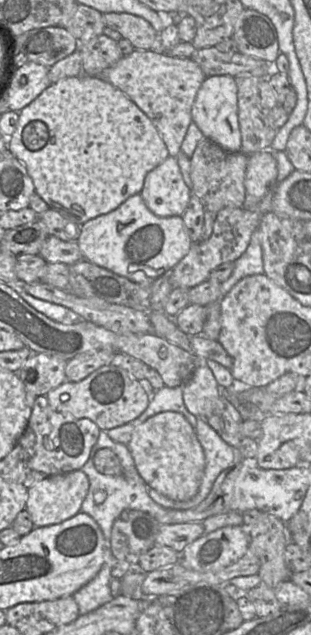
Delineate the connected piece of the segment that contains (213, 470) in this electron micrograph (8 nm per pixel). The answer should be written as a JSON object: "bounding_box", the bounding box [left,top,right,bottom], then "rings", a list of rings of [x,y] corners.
{"bounding_box":[148,417,243,510],"rings":[[[198,417],[196,421],[195,431],[204,450],[206,464],[198,492],[189,500],[175,501],[153,488],[148,488],[151,499],[164,508],[188,510],[196,507],[208,496],[221,472],[235,466],[243,459],[237,448],[227,444],[206,421],[200,418]]]}

